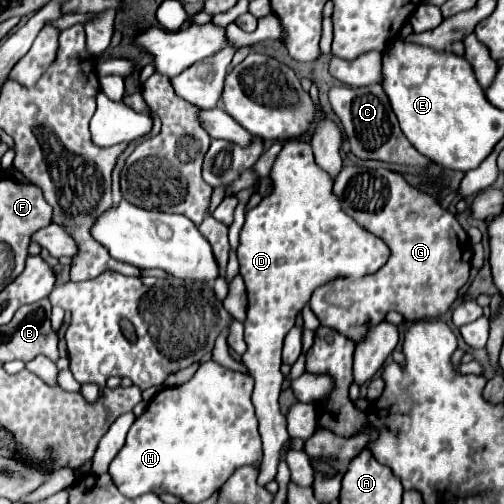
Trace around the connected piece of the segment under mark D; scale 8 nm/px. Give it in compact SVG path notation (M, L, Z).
M298 137L284 141L272 165L270 179L272 193L246 213L236 249L240 275L248 291L244 321L244 341L248 349L242 355L242 363L256 379L252 403L256 407L264 451L262 471L258 475L258 485L262 487L276 477L280 449L290 439L278 409L278 395L284 381L280 373L282 341L294 327L296 315L310 301L314 289L338 277L354 279L376 273L390 257L390 249L384 241L342 213L340 199L332 191L334 177L316 165L308 141Z

